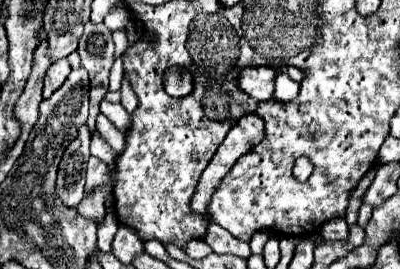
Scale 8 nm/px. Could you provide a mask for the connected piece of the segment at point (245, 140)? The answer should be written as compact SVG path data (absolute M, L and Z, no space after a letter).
M245 114L233 128L229 130L227 138L215 152L213 160L203 170L197 190L191 196L191 210L197 214L207 214L209 198L213 198L213 192L217 184L223 180L223 176L233 168L235 160L249 152L249 148L257 146L263 140L265 134L265 122L257 114Z

